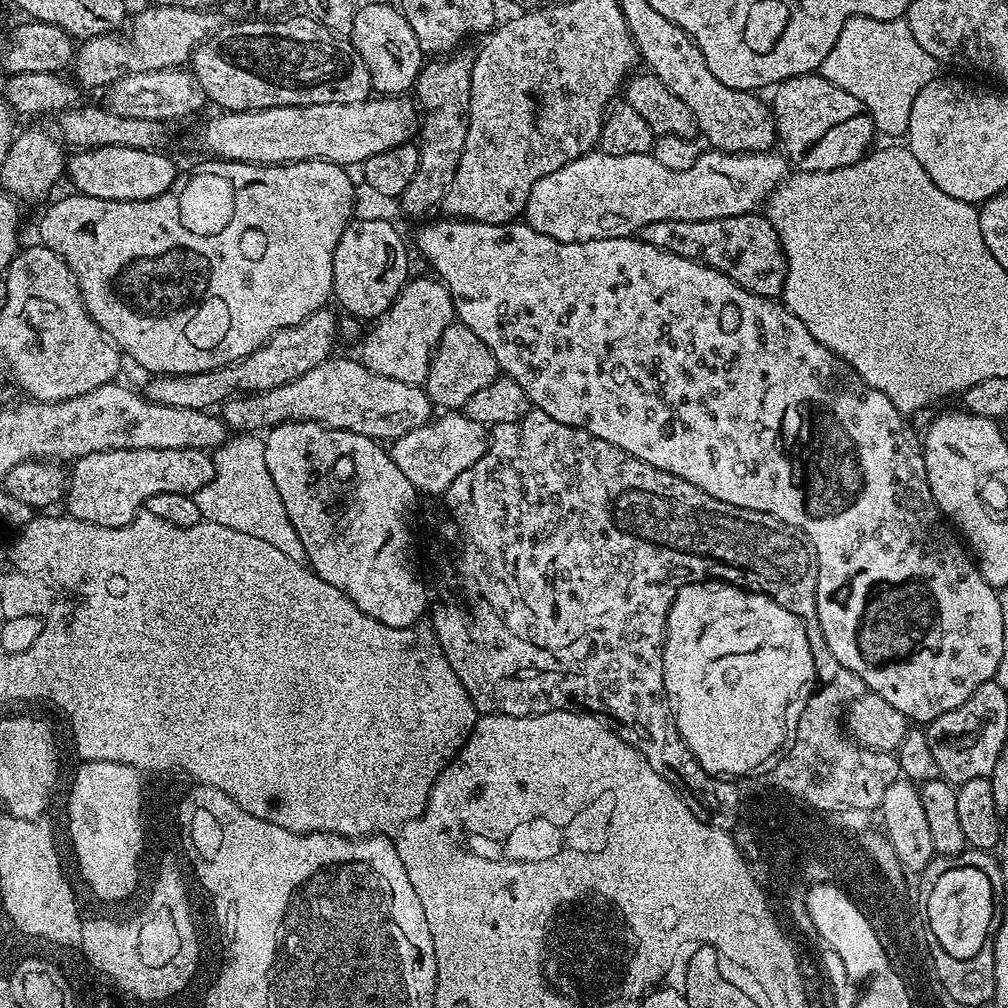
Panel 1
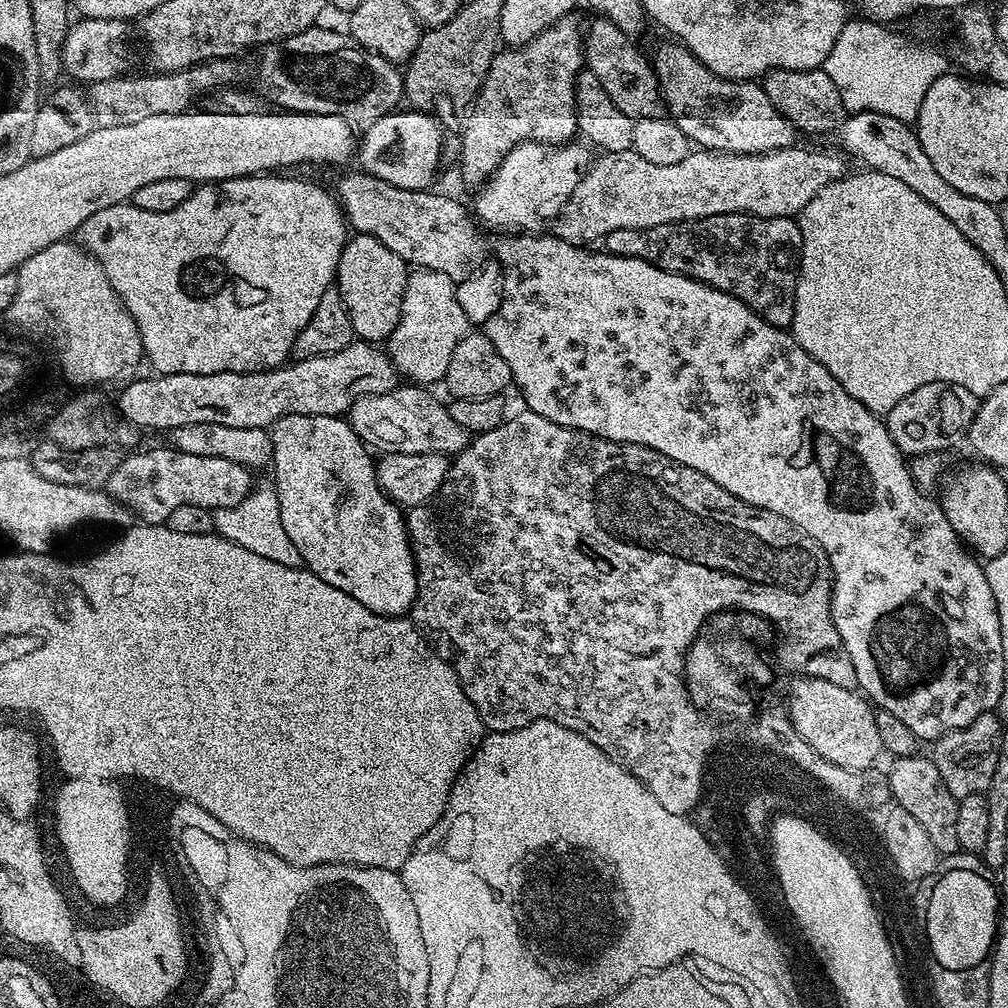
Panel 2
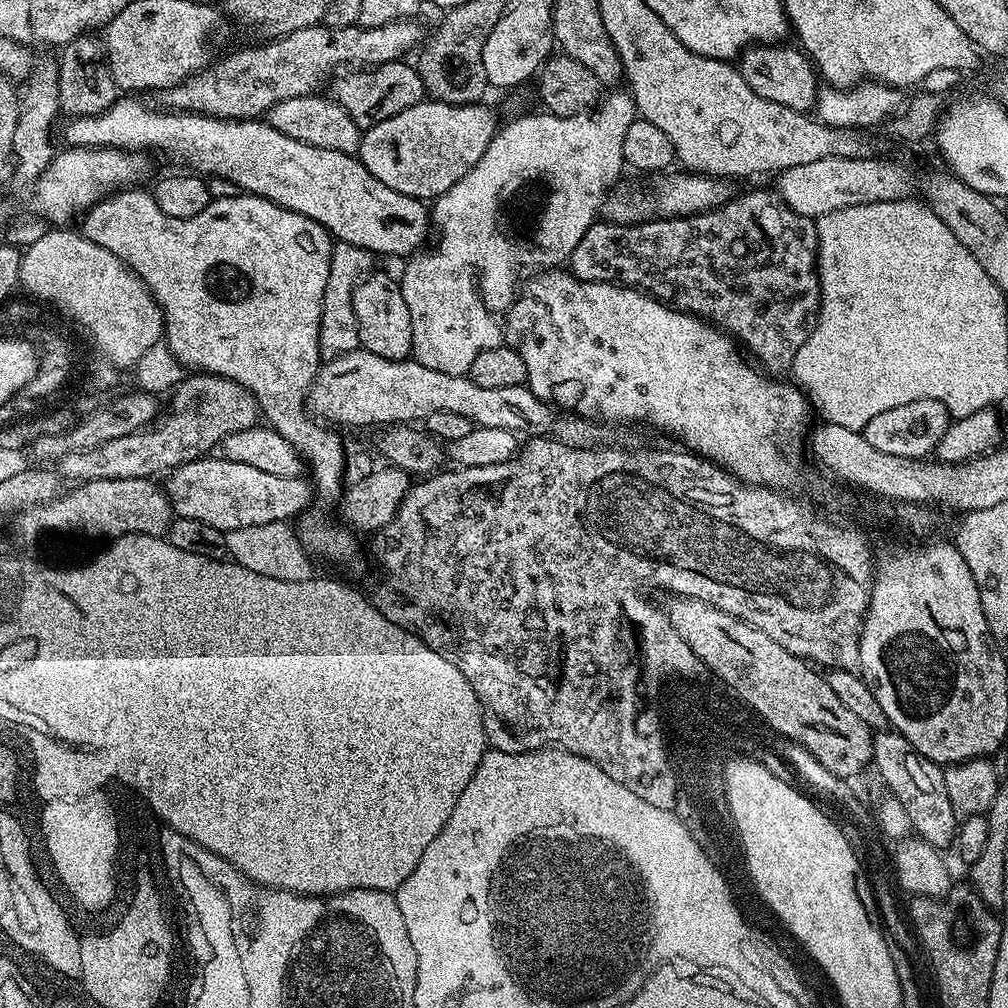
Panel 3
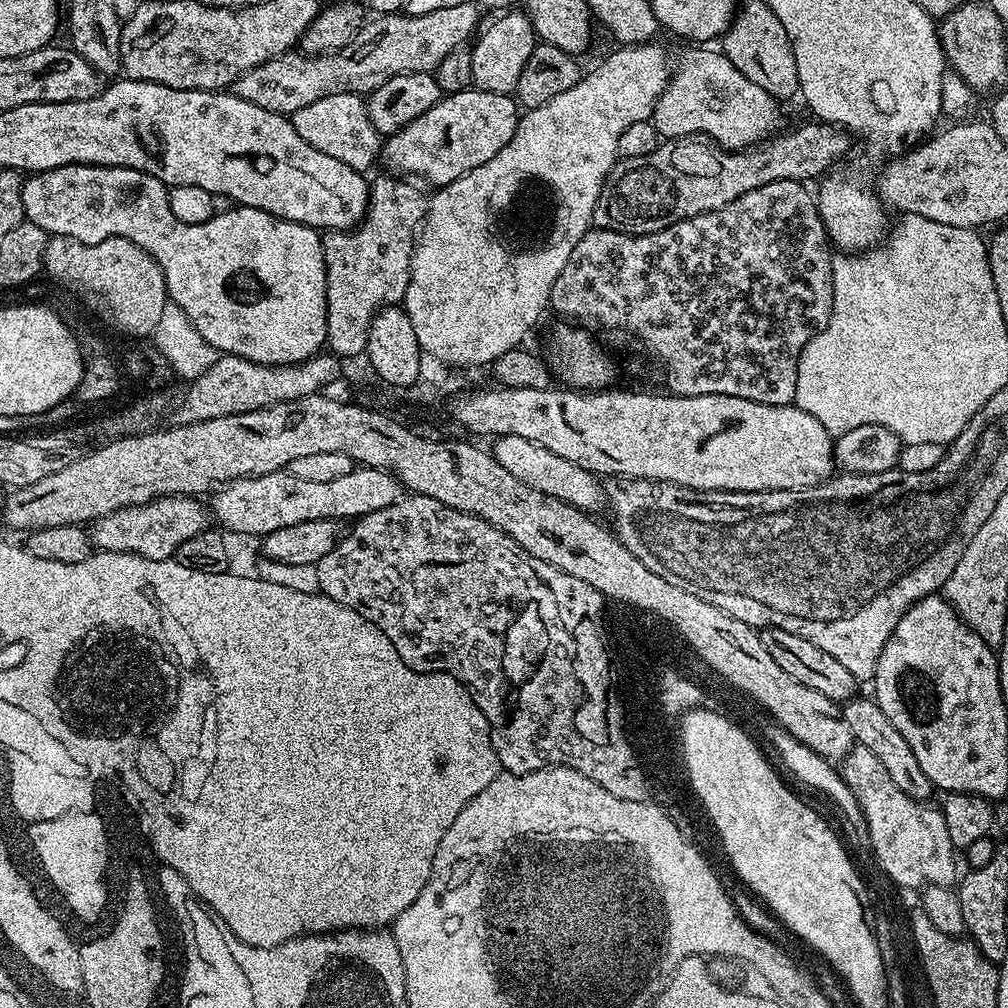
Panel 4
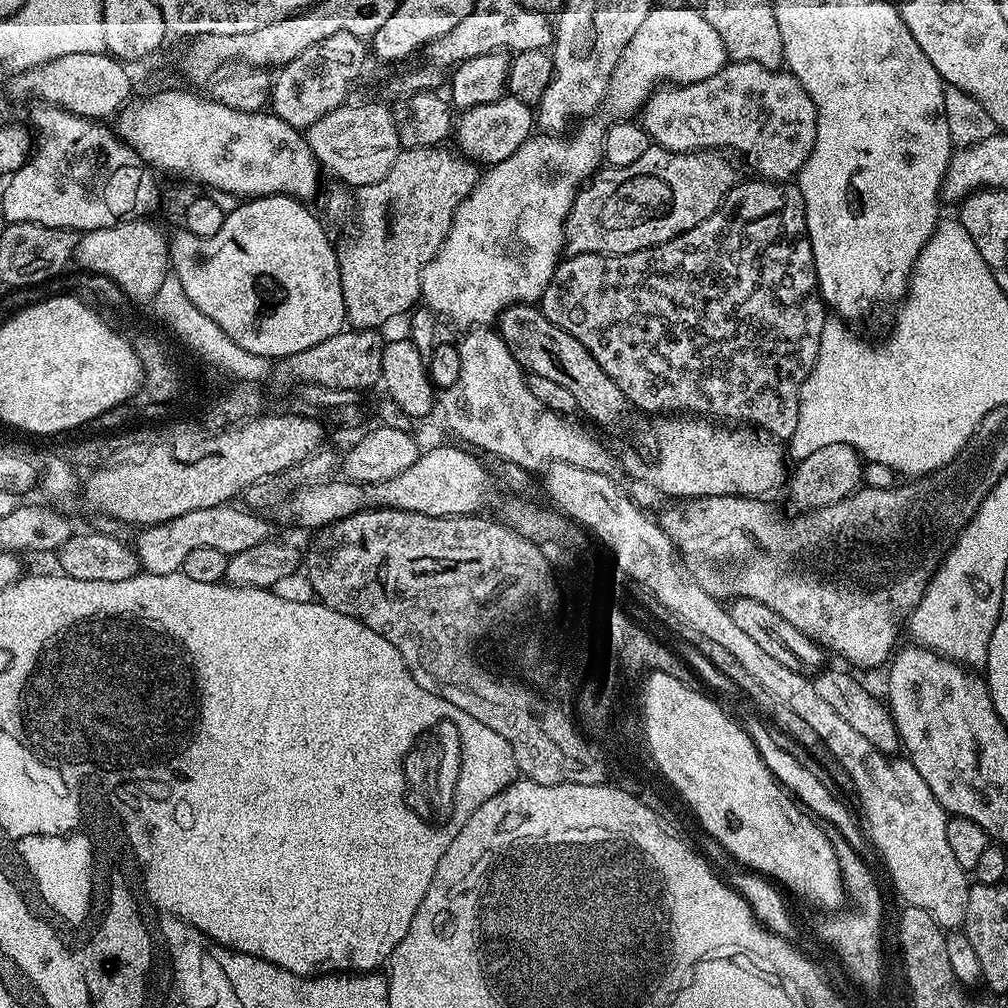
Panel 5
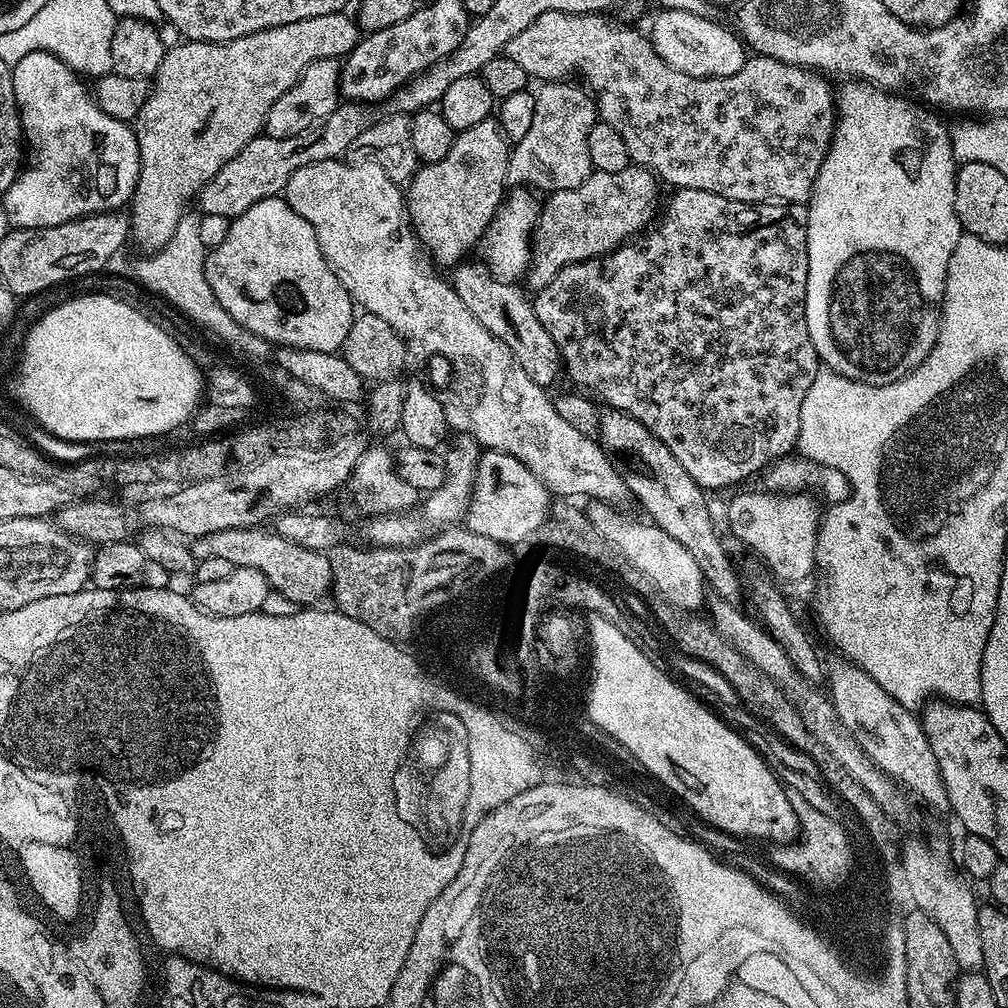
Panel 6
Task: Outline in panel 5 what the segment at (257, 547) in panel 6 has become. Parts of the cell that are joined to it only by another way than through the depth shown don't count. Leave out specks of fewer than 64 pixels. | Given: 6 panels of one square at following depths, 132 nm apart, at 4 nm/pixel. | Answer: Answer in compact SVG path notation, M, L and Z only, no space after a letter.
M229 502L202 510L190 510L190 514L182 514L164 524L145 527L141 531L144 533L134 543L139 567L154 574L174 574L183 569L186 557L201 546L214 546L214 550L222 550L230 557L238 554L238 550L250 550L250 546L258 546L273 535L271 526L260 517L263 515L244 506L235 506L235 503Z

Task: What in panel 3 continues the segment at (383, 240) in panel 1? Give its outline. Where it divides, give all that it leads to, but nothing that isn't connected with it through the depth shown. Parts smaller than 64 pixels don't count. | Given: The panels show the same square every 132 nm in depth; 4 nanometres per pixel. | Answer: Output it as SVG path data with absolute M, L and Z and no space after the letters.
M373 270L352 291L354 318L358 322L360 347L378 358L407 360L412 356L412 331L410 310L406 310L406 298L400 293L400 282L395 275Z

